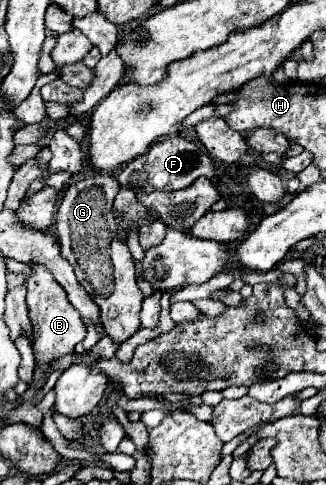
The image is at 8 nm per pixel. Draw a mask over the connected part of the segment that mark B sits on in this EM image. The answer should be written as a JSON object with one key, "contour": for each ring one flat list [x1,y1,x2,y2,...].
{"contour":[[34,266,32,276,26,278,28,286,28,310,30,310,30,322,34,332,34,356,36,356,36,368,34,368,34,380,30,386,42,388,44,386,44,374,52,366,54,360,60,356,72,354,74,346,84,340,86,326,80,318,80,314,74,310,74,306,68,302,62,286,44,270,44,266]]}

